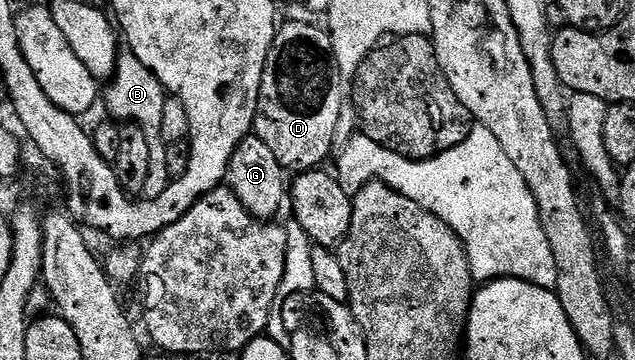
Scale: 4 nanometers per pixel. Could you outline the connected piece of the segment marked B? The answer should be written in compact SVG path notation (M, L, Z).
M129 51L119 52L118 65L114 69L114 76L110 78L104 89L106 109L111 118L118 123L133 123L148 139L148 156L152 158L152 171L148 175L148 183L144 183L144 194L153 199L164 195L164 191L172 180L168 171L168 155L166 154L166 140L162 137L164 123L164 103L167 99L166 88L156 79L156 75L136 55Z

